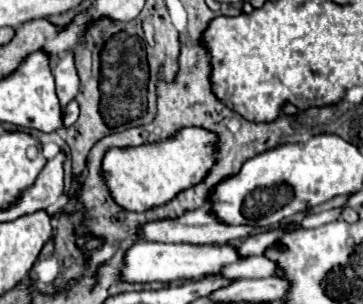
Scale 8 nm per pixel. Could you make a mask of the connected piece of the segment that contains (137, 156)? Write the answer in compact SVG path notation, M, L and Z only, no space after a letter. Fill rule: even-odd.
M180 128L172 138L140 146L110 148L102 158L104 182L112 200L128 212L146 212L170 202L178 192L206 180L216 156L218 136L204 128Z

